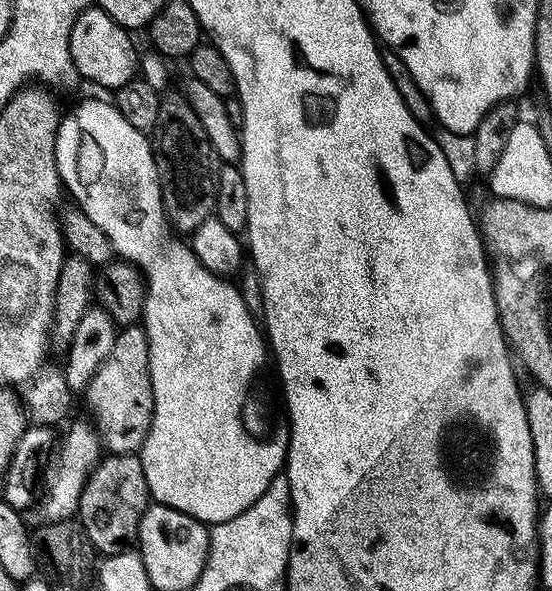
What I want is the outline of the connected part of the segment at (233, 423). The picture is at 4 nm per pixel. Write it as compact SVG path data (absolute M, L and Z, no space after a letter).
M86 99L83 103L78 103L70 112L61 116L54 142L54 156L56 157L56 169L58 176L62 178L62 185L67 196L71 195L73 202L81 209L85 215L100 229L104 231L104 237L108 237L110 244L114 246L115 256L127 259L130 263L135 263L142 272L141 278L146 285L146 300L140 320L141 326L146 328L148 337L148 359L150 361L150 376L152 377L152 393L154 394L154 416L152 425L148 429L148 437L144 441L140 452L140 458L144 465L144 477L148 481L151 500L155 503L162 503L164 506L170 506L172 509L179 510L180 513L188 514L196 518L201 523L213 525L232 521L244 509L248 509L264 492L268 485L277 475L283 474L286 465L286 448L287 444L278 439L271 437L258 438L245 428L244 421L241 417L242 406L245 404L247 396L251 394L250 386L254 383L254 378L258 375L258 370L262 367L262 362L268 359L268 343L260 330L260 323L254 320L254 315L250 312L250 307L246 304L246 299L233 287L229 278L212 273L200 265L200 261L194 256L193 249L185 242L177 243L173 239L171 228L166 221L166 214L162 208L162 186L156 173L156 161L154 160L154 151L150 147L150 140L147 132L136 129L133 125L128 125L124 117L114 107L113 102L102 99Z

